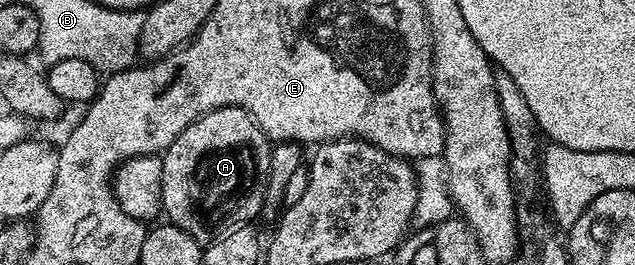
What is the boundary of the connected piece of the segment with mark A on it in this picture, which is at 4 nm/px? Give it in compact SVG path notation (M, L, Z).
M224 107L199 117L163 152L164 218L202 245L233 227L252 224L265 205L270 150L270 140L243 109Z

